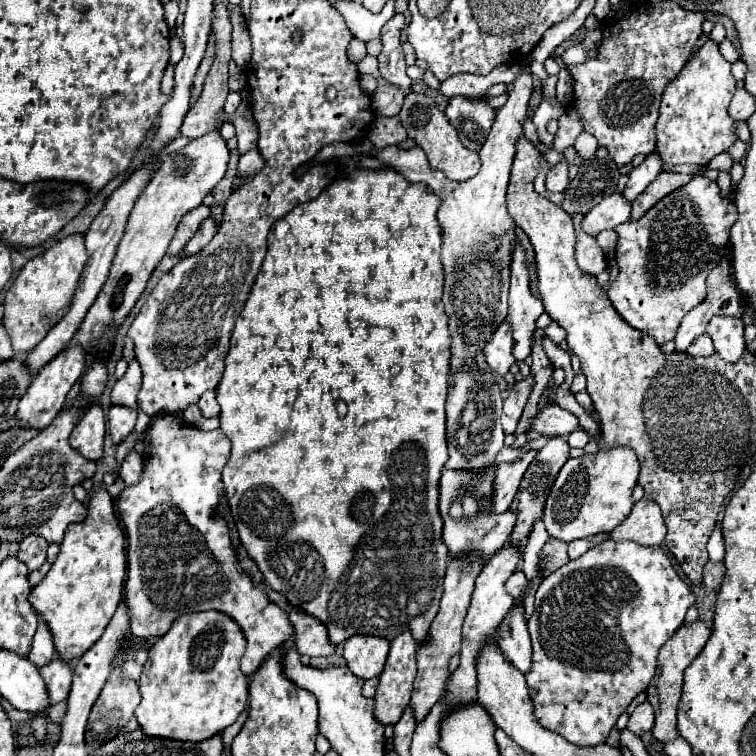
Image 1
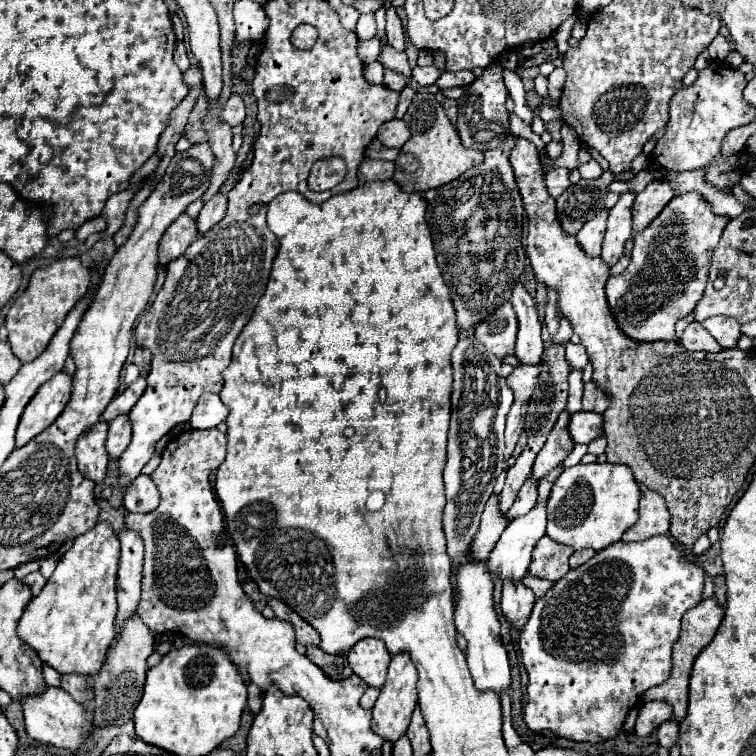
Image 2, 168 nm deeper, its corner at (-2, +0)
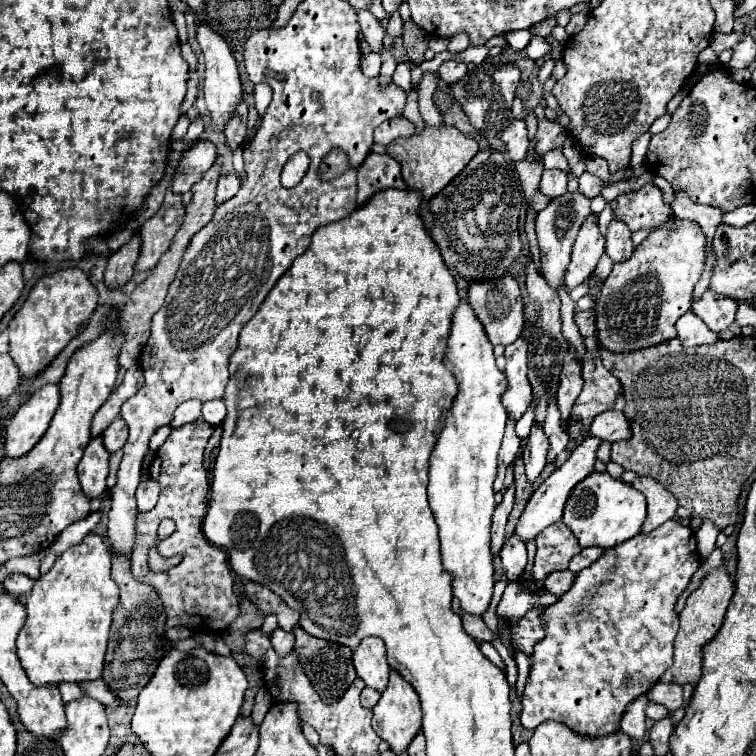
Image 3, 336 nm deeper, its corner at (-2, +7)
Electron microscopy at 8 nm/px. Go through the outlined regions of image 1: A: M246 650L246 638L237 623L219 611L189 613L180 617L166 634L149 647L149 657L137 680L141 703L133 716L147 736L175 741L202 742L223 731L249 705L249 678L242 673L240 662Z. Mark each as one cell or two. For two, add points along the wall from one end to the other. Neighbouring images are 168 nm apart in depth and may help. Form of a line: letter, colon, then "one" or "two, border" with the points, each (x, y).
A: one

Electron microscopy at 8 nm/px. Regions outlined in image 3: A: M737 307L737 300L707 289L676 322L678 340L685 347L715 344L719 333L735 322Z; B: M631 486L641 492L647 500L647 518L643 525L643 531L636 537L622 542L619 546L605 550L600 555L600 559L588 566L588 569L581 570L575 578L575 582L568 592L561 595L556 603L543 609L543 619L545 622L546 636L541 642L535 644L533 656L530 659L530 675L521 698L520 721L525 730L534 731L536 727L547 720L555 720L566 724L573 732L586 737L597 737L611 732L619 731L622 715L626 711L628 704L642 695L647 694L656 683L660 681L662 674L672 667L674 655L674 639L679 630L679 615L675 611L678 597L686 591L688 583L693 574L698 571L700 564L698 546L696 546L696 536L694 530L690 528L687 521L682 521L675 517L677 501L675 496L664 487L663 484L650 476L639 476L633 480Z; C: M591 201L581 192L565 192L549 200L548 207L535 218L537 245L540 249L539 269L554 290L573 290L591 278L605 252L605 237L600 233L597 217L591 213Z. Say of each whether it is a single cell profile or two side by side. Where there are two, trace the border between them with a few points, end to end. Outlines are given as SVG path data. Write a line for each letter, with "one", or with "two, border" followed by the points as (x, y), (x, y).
A: two, border (690, 311), (709, 329), (718, 333)
B: two, border (675, 518), (671, 517), (655, 528), (642, 532)
C: two, border (591, 213), (577, 231), (572, 242), (570, 258), (563, 273), (564, 288)

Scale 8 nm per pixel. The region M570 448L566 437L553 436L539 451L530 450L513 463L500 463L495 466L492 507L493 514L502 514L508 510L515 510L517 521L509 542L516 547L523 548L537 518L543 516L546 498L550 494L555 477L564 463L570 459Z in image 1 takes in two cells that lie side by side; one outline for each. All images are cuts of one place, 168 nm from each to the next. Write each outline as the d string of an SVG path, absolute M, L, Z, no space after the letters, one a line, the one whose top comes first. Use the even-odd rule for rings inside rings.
M553 436L542 449L537 451L537 455L528 465L524 477L519 485L518 493L514 496L509 510L515 510L517 521L515 522L514 530L512 531L509 542L515 544L516 547L523 548L527 542L528 536L537 518L543 516L544 505L546 504L546 498L550 494L551 486L554 483L555 477L558 476L558 472L562 469L564 463L570 459L570 448L566 437Z
M530 450L513 463L500 463L495 466L491 507L493 514L508 512L524 473L536 455L536 451Z

